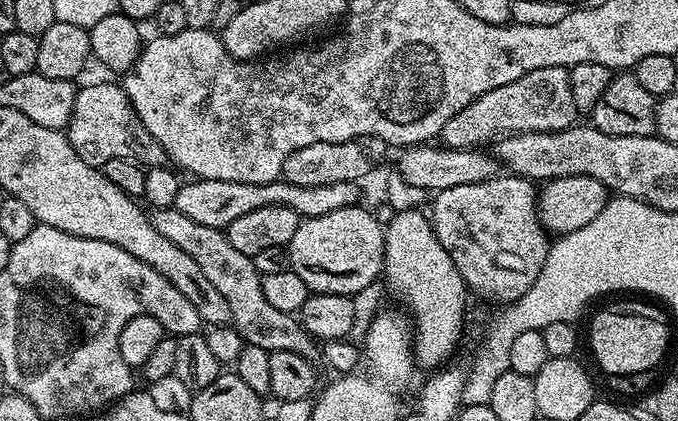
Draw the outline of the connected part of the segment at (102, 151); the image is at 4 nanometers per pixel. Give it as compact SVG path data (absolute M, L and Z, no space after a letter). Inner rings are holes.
M119 83L81 87L76 93L74 114L68 123L66 135L87 164L103 166L110 158L130 158L145 166L156 166L166 156L164 147L152 137L150 130L146 130Z

